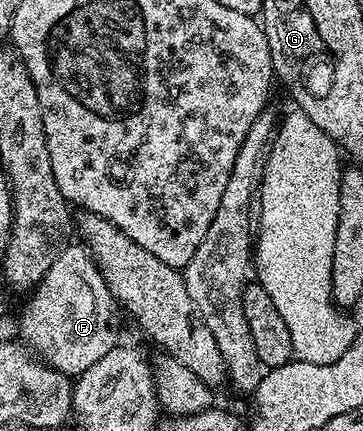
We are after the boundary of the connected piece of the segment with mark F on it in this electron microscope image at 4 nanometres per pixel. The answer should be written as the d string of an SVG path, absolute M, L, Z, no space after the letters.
M80 242L69 243L54 258L54 266L40 283L44 285L44 296L40 296L32 320L44 328L36 340L44 345L43 355L53 367L69 378L75 377L87 372L98 358L110 354L121 343L120 320L116 317L118 301L108 289L91 248Z

